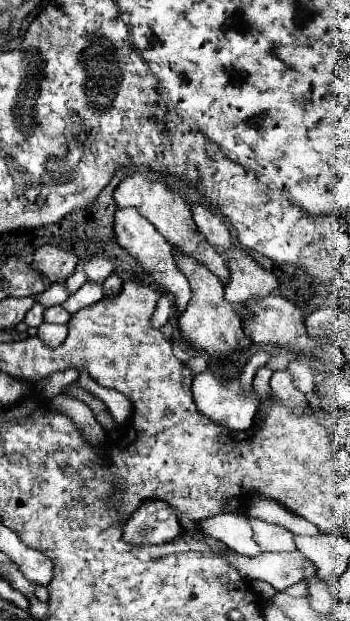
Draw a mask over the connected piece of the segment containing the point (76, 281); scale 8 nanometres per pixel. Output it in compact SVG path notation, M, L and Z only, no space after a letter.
M79 263L79 265L77 265L77 269L75 269L75 273L65 281L67 293L69 293L69 295L71 295L71 293L75 293L83 283L85 283L85 273L81 271L81 263Z

